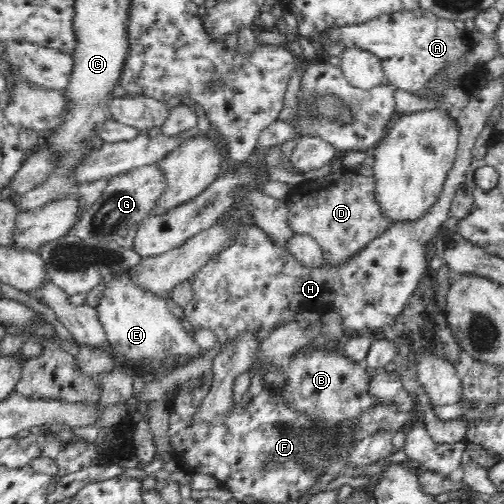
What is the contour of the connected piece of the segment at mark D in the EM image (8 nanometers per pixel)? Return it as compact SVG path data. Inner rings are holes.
M355 169L304 180L292 187L285 199L286 224L293 232L312 236L322 249L324 262L338 266L394 224L381 216L375 202L374 187L373 176L364 176Z

